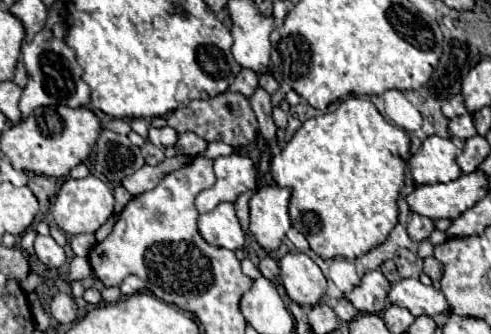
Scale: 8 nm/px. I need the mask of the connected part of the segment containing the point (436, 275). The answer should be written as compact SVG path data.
M431 256L431 258L425 258L423 260L423 272L433 280L433 282L437 282L437 280L441 280L443 278L443 266Z

